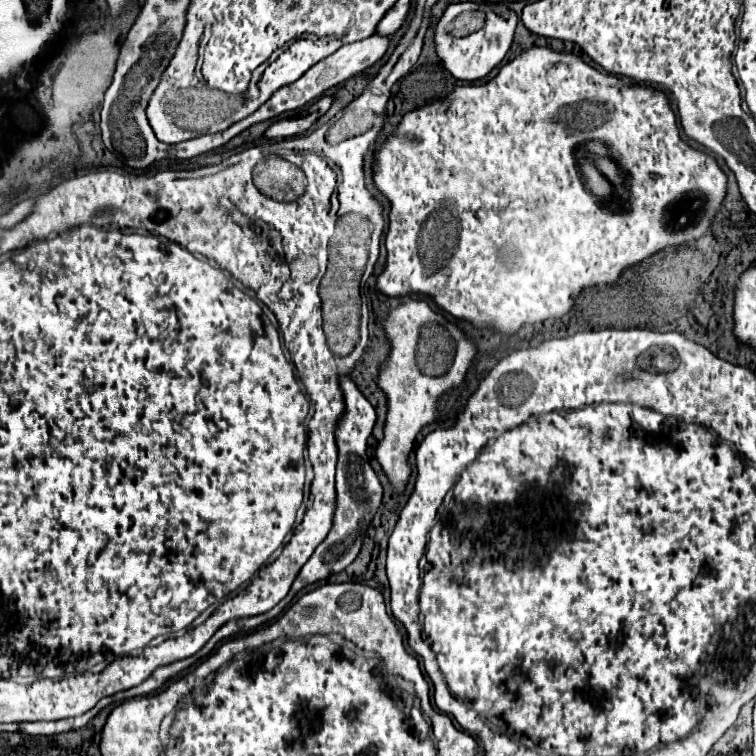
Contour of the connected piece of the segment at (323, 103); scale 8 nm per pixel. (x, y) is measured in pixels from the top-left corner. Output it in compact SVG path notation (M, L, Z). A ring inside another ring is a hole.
M324 96L324 98L320 98L318 102L310 104L304 114L300 114L300 116L296 116L296 118L284 118L284 120L274 122L274 124L266 130L264 136L266 136L266 138L274 138L274 140L298 136L298 134L306 132L322 114L326 114L332 102L334 102L332 96Z

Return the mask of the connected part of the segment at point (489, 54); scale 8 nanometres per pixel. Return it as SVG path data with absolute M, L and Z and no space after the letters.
M460 2L450 4L440 18L434 34L436 52L446 70L458 80L480 80L488 76L508 54L514 38L518 16L504 4L484 2Z

